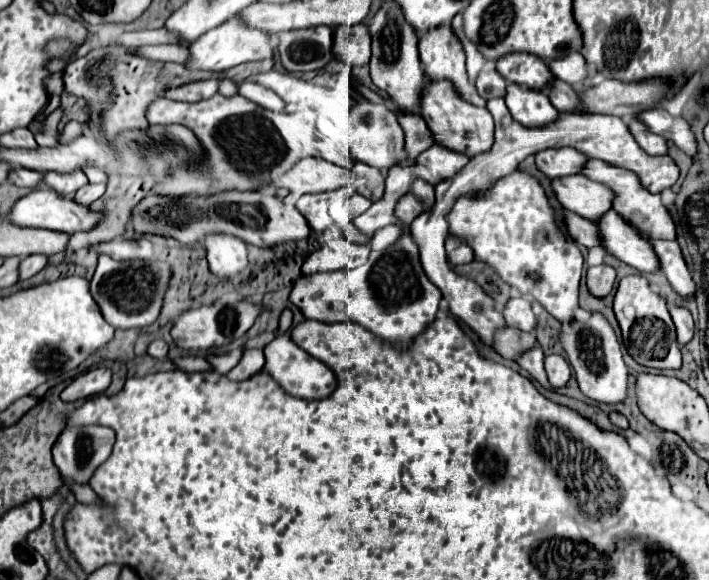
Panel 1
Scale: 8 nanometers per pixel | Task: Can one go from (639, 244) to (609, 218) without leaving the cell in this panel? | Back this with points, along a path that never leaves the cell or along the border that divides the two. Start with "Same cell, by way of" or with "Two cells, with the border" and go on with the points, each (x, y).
Same cell, by way of (621, 236)

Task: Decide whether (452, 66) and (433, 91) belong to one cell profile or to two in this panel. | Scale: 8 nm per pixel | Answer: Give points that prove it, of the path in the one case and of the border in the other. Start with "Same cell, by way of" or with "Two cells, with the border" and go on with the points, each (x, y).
Two cells, with the border (425, 79), (430, 79), (431, 81), (447, 79), (447, 81), (451, 81), (462, 98), (474, 104)

